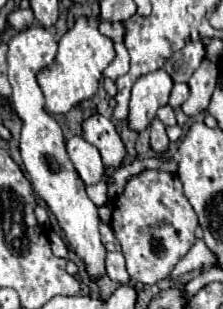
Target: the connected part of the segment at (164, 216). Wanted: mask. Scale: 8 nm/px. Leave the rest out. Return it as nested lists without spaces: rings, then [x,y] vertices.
[[[146,169],[142,175],[130,179],[124,193],[114,201],[110,227],[122,245],[130,277],[144,285],[154,285],[166,279],[194,245],[198,217],[184,195],[178,175]]]

